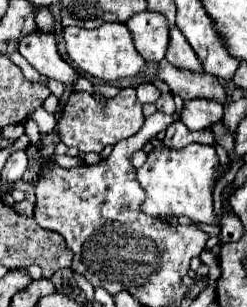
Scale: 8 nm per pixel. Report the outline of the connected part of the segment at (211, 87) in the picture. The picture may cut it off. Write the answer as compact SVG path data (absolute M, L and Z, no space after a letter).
M166 59L160 63L160 75L162 81L170 85L170 89L180 95L184 101L190 99L214 99L222 103L224 107L228 105L226 91L220 85L218 77L210 73L190 73L190 71L176 71L166 63Z

